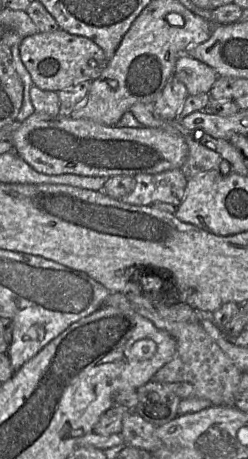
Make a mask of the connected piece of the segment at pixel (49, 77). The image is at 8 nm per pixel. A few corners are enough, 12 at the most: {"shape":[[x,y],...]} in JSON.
{"shape":[[58,29],[24,37],[34,86],[59,92],[107,65],[93,40]]}

